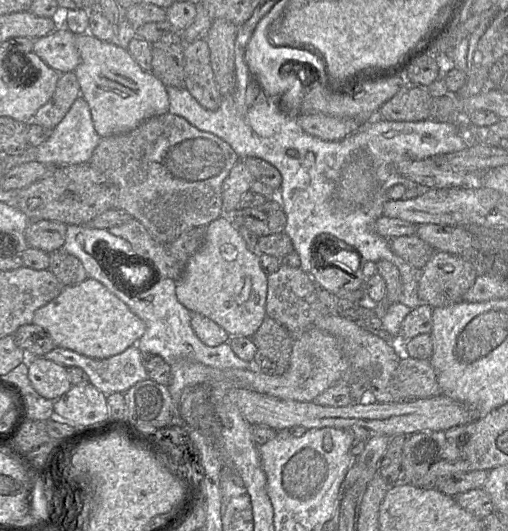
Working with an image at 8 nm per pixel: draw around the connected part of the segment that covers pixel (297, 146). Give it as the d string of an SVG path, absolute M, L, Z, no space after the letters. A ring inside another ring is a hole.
M236 37L236 42L235 42L235 75L236 75L236 90L233 93L232 96L225 96L222 97L222 102L221 105L218 109L216 110L208 110L204 108L199 102L189 93L189 91L183 87L183 88L176 88L173 86L167 86L166 89L168 91L169 95L169 111L168 113L183 117L186 119L190 124L195 126L197 129L205 132L210 132L225 142L227 142L233 150L239 155L240 158L247 158L247 157L255 157L255 158L260 158L263 159L270 164L272 164L275 168L279 170L282 176L282 184L280 187L280 190L278 192L278 197L274 198L273 200L278 200L282 207L283 210L287 216L287 223L284 232L290 237L293 243L294 250L298 253L301 261L300 268L309 274L311 276L311 270L314 265L314 250L317 247L328 247L329 250L333 250L337 252L337 248L339 248L339 245L334 241L334 240L342 240L345 242L347 245L352 247L352 249L356 250L360 254L360 261L366 261L367 263L364 265L365 267L365 275L364 275L364 288L363 288L363 296L362 299L359 301L359 306L363 306L360 304L364 304L364 302L371 302L372 299L370 298L368 291L367 291L367 282L373 276L374 274L377 273L376 271L376 266L375 263L380 261L380 260L387 260L391 263L393 263L399 270L401 277L402 277L402 282L403 282L403 290L402 294L400 296L399 302L393 303L390 305L388 308L386 314L384 317L381 319L382 321L382 327L384 330L386 330L388 333L390 333L393 337L397 337L401 324L405 317L412 311L412 309L415 309L419 307L422 303L422 301L418 297L418 281L420 278L420 269L417 269L410 264L408 264L406 261L404 261L401 257L397 256L396 254L393 253L390 247L390 239L385 238L380 236L376 230L375 230L375 222L376 220L383 216L383 207L384 204L388 201L387 197L387 191L389 190L390 187L393 187L396 184L407 184L407 180L403 176L401 176L397 172L397 166L399 163L405 161L405 160L422 160L426 158L432 158L432 157L439 157L445 154L461 151L471 145L472 143L475 143L471 141L467 135L465 134L464 131L464 126L463 130L459 125L455 122L441 122L438 120L435 120L433 118L428 118L425 120L421 121L390 121L390 120L384 120L381 118L375 117L371 122L365 123L360 127L356 132L354 132L352 135L338 141L325 141L320 138L314 137L310 134L307 134L301 126L298 124L297 117L293 115L287 115L284 113L279 105L276 103L275 100L272 98L268 97L264 91L261 89L259 84L255 79L253 79L250 70L248 68L248 65L245 61L244 58L244 47L240 46L237 42L237 37Z

